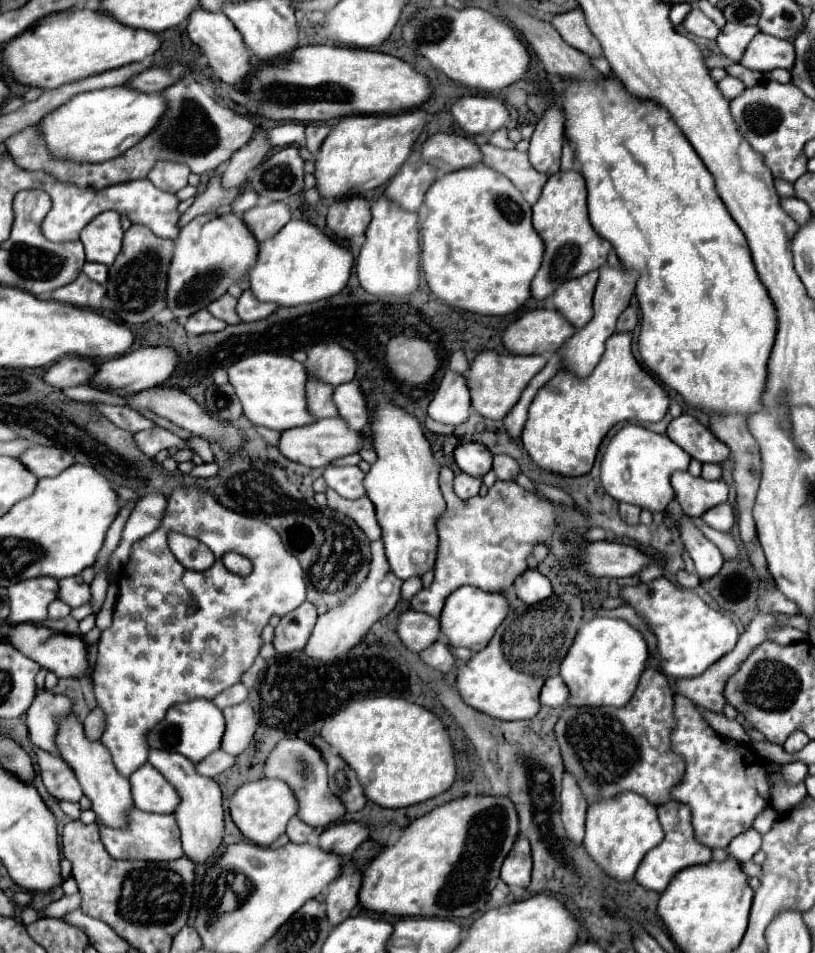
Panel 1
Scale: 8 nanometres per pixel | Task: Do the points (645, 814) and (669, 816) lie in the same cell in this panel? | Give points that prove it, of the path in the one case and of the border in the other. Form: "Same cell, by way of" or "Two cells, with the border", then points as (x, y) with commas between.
Two cells, with the border (634, 878), (646, 853), (660, 845), (665, 837), (658, 817), (657, 806)

